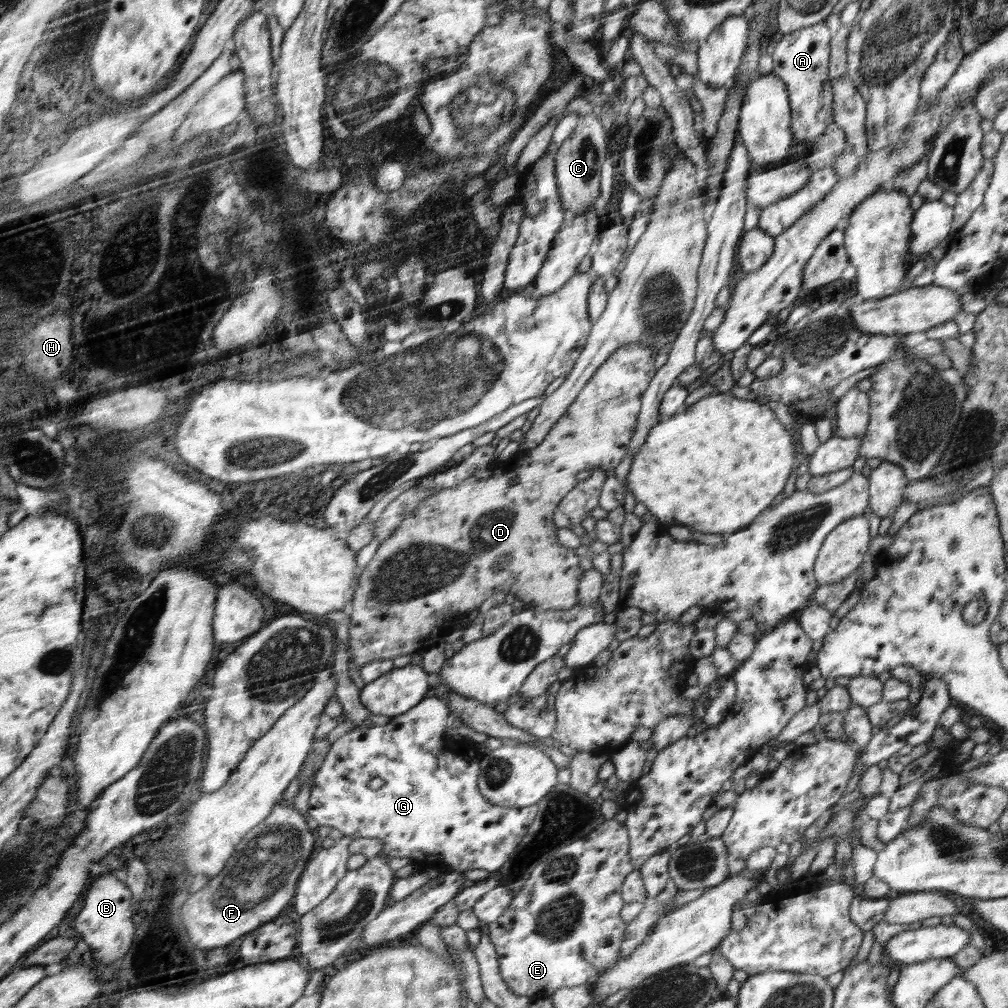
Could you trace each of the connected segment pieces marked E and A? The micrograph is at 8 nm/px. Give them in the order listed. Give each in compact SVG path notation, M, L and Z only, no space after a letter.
M615 819L605 820L602 824L593 828L588 834L564 844L546 860L536 864L525 880L525 883L514 895L512 902L506 908L504 914L499 916L494 922L488 923L483 927L489 933L489 939L495 946L502 980L514 995L531 997L531 1001L535 1002L540 999L552 997L552 994L559 991L560 988L580 986L580 984L586 983L588 979L596 979L598 973L613 967L618 956L620 956L621 944L624 938L626 938L628 927L628 924L622 917L624 905L621 897L622 883L624 882L624 878L634 869L635 867L630 855L630 836L627 832L627 827Z
M820 21L818 24L784 35L771 54L774 59L774 70L771 74L780 78L790 93L791 131L798 142L813 143L820 136L823 136L826 128L835 124L835 96L833 95L835 88L829 76L830 36L825 21Z

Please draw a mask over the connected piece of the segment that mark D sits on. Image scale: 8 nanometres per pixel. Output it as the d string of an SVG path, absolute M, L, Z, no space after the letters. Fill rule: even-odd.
M629 342L625 344L618 351L615 351L615 354L610 356L607 362L592 375L592 378L588 380L578 398L567 408L566 414L551 428L550 434L546 436L543 442L534 450L519 454L515 458L515 467L505 471L499 477L491 476L487 480L478 480L472 476L455 487L442 489L441 491L438 490L431 498L425 500L418 508L415 508L409 518L402 520L402 523L394 530L394 533L380 544L368 566L364 567L361 573L358 573L358 583L356 584L356 588L354 588L353 600L348 608L350 615L350 654L352 656L352 663L357 666L359 672L366 664L373 661L393 660L401 656L412 655L413 652L424 651L424 647L426 646L436 646L438 640L442 636L446 638L450 631L457 626L457 622L467 613L478 609L488 598L500 592L504 593L504 595L512 594L517 600L526 603L526 606L532 605L534 609L539 608L539 610L568 610L576 606L576 602L578 602L578 582L582 578L582 568L578 566L581 557L574 553L574 549L562 548L558 544L557 531L560 528L556 527L556 524L553 524L552 514L564 496L579 483L576 479L576 474L580 470L592 469L592 466L604 466L604 469L612 471L614 466L624 458L632 435L635 432L634 426L637 425L639 420L643 395L646 394L645 390L657 371L654 367L657 353L658 350L655 350L653 346L647 346L647 344L641 344L641 342ZM502 556L508 558L508 564L506 564L504 569L494 571L494 564Z

